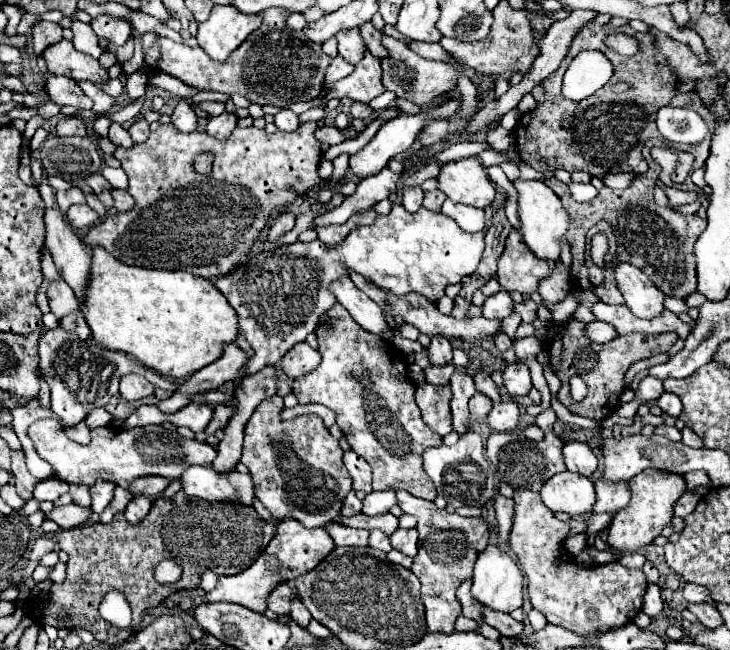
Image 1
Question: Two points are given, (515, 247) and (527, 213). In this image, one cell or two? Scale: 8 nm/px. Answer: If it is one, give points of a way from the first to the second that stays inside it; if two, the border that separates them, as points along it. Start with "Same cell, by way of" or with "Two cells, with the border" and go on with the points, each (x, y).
Two cells, with the border (520, 230), (526, 245), (530, 247), (536, 257), (549, 259), (554, 263)

